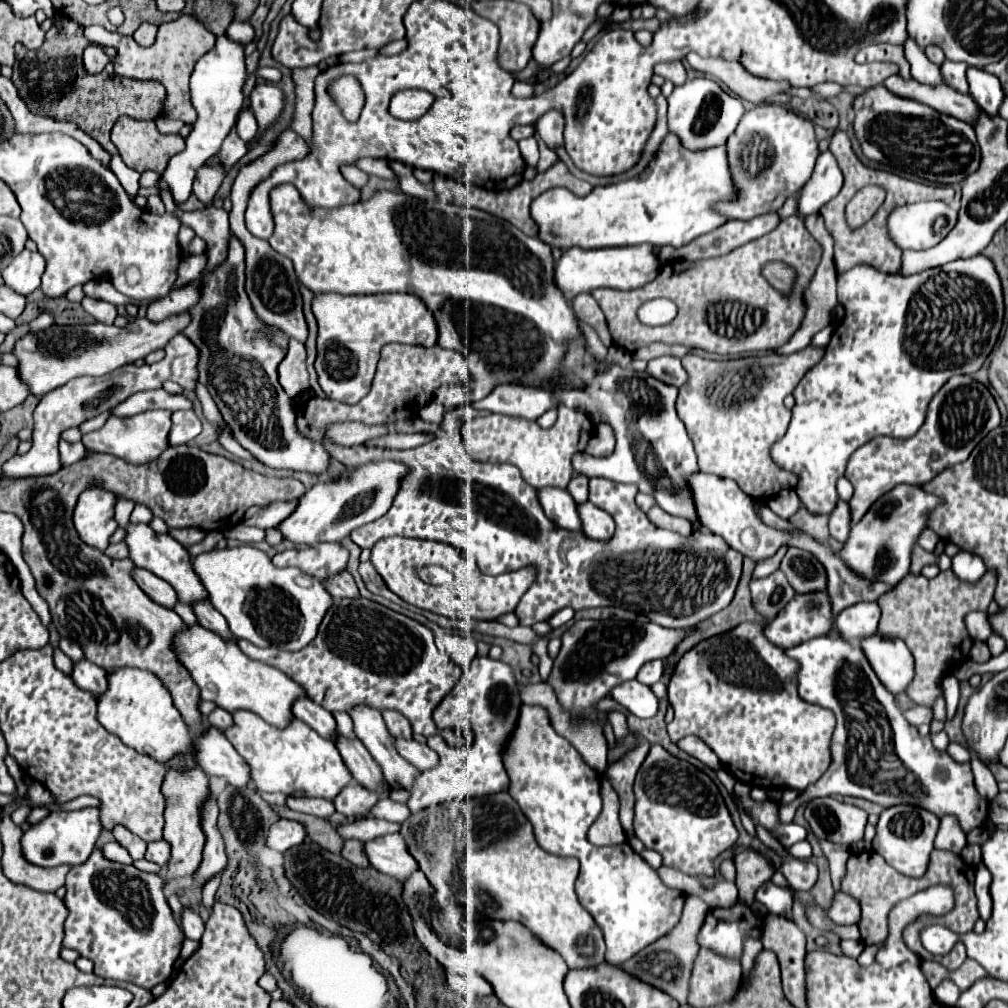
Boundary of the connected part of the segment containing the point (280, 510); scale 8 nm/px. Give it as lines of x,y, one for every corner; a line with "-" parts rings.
290,500
290,502
274,502
274,504
266,504
266,506
254,506
246,512
244,516
244,524
248,526
258,526
258,528
276,528
282,520
286,520
286,516
290,516
290,512
294,512
294,508
298,506
298,500

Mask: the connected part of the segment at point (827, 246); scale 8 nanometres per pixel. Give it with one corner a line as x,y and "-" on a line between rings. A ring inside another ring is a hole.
820,214
806,216
806,218
804,218
804,222
806,222
806,228
820,230
820,240
822,240
824,256
822,256
822,262
820,262
820,266
818,266
818,270
816,270
816,274
814,274
814,280
810,282
810,288
806,290
806,306
808,306
808,310
806,310
804,322
802,322
802,326
798,328
798,332
792,336
792,340
790,340
788,344
784,344
782,348
778,348
778,350
776,350
778,354
792,354
792,352
798,352
798,350
802,350
802,348
810,346
810,342
812,342
814,334
816,334
816,332
820,332
822,328
830,326
832,310
834,310
834,308
836,308
836,304
838,304
838,300
836,300
836,276
838,276
838,272
836,272
834,260
832,260
832,246
834,246
834,240
832,240
830,232
824,228
824,220
822,220
822,216
820,216

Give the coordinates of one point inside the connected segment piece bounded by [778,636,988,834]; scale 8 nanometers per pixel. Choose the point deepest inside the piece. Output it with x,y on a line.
876,754

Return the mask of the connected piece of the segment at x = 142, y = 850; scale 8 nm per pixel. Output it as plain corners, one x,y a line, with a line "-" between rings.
116,826
112,834
114,834
116,842
122,844
122,846
130,852
130,856
132,856
134,860
144,858
144,854
146,854
146,842
142,842
138,836
134,836
132,832
128,832
124,826

